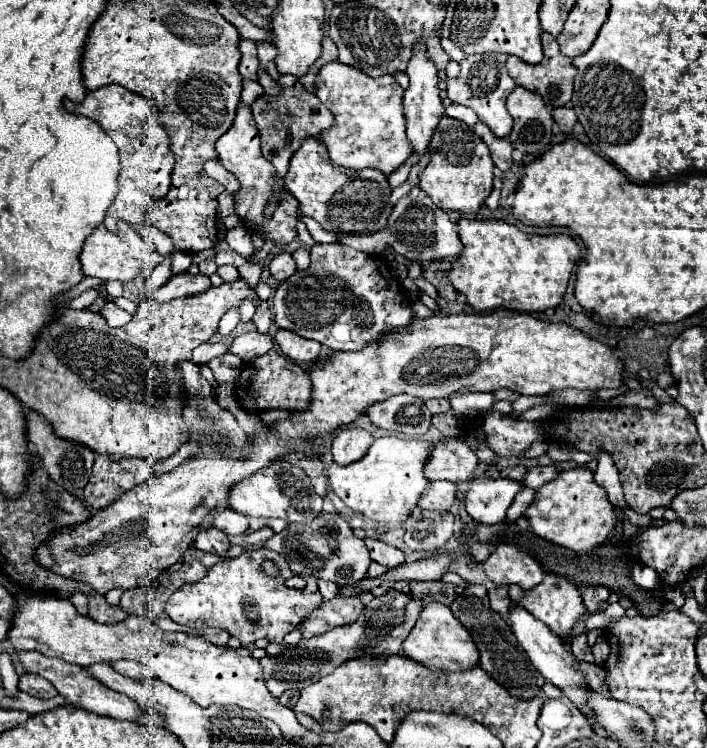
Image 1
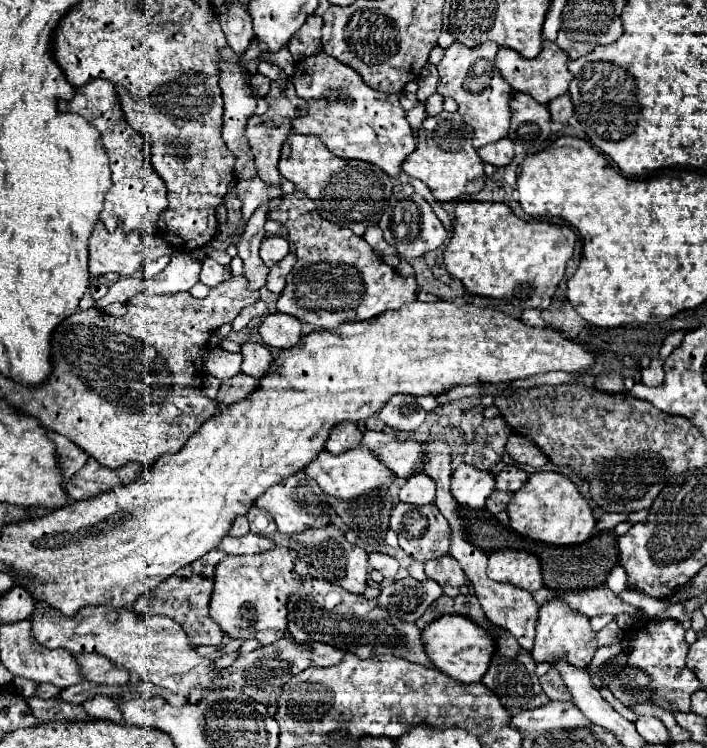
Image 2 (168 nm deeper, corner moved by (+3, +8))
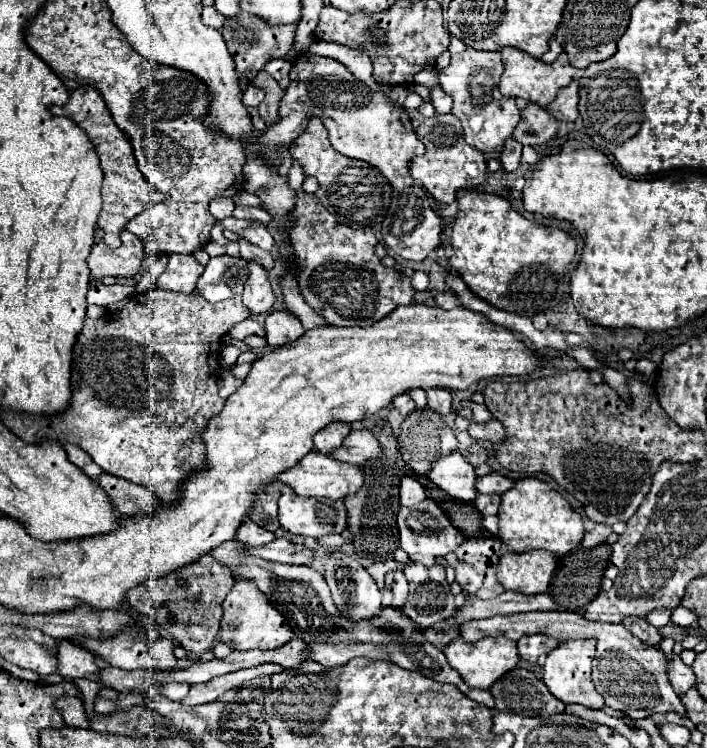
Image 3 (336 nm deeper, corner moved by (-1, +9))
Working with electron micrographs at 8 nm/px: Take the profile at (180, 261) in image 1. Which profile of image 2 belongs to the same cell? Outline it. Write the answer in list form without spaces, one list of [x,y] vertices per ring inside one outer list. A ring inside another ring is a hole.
[[[163,255],[163,257],[159,257],[159,259],[155,259],[155,261],[149,261],[147,265],[145,265],[145,269],[143,269],[143,277],[145,279],[151,279],[151,277],[155,277],[159,271],[163,271],[163,267],[169,263],[169,255]]]

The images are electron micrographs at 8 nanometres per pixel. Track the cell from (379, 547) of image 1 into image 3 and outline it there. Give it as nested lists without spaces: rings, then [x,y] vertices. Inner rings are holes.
[[[395,570],[393,572],[393,584],[391,584],[391,590],[393,590],[393,602],[391,602],[391,606],[393,608],[401,608],[403,604],[405,604],[405,598],[407,598],[407,588],[409,588],[409,584],[407,584],[407,578],[405,578],[405,574],[403,574],[403,570]]]

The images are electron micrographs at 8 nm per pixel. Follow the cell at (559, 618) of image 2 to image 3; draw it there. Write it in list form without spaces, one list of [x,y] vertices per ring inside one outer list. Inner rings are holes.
[[[595,638],[563,640],[547,654],[545,664],[543,664],[543,682],[547,684],[549,692],[555,698],[559,698],[561,702],[569,702],[569,704],[583,704],[587,708],[603,706],[603,698],[597,694],[595,684],[591,680],[591,660],[595,658],[595,648],[597,648]]]

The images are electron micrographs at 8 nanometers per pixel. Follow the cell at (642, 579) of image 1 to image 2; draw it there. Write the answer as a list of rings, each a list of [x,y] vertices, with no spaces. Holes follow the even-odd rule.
[[[615,565],[607,577],[607,587],[613,591],[613,593],[621,593],[623,587],[627,583],[627,575],[625,575],[625,569],[621,565]]]

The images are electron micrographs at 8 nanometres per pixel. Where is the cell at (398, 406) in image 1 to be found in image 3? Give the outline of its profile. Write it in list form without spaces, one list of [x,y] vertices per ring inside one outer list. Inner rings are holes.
[[[399,394],[395,400],[393,400],[393,406],[403,414],[403,416],[409,416],[411,412],[415,412],[415,402],[409,394]]]

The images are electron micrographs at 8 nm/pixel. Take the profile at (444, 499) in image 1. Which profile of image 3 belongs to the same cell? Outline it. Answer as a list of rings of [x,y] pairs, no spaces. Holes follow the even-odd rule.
[[[405,476],[399,486],[399,498],[403,506],[417,506],[427,498],[423,484],[415,476]]]

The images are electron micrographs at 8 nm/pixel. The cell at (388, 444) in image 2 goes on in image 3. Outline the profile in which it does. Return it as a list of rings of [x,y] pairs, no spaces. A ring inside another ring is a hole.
[[[353,430],[345,438],[343,446],[331,452],[333,458],[339,458],[341,462],[359,464],[359,466],[363,466],[373,458],[379,458],[381,454],[383,454],[383,448],[371,430]]]

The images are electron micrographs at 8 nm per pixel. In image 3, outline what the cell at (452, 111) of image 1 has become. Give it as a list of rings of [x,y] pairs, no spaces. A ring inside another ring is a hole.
[[[441,86],[433,88],[433,92],[431,92],[431,104],[435,106],[435,110],[437,110],[439,114],[447,114],[447,112],[451,112],[451,108],[453,108],[451,96],[445,94],[445,92],[441,90]]]

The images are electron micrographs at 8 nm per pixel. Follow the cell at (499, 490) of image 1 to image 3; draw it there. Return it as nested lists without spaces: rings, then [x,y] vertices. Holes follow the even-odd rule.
[[[461,452],[449,454],[447,458],[435,460],[435,466],[429,474],[429,478],[445,490],[449,496],[463,500],[463,502],[473,502],[477,498],[477,474],[475,468],[463,458]]]

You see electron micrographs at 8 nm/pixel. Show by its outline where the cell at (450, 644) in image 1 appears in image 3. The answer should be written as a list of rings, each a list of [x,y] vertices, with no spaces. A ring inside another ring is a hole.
[[[457,636],[453,642],[449,642],[445,646],[445,656],[447,656],[447,662],[449,666],[453,666],[461,678],[467,682],[469,688],[481,688],[481,690],[489,690],[491,684],[501,678],[501,674],[505,674],[507,670],[515,668],[517,666],[517,642],[509,640],[509,638],[503,638],[503,636],[497,636],[497,638],[481,638],[477,642],[467,642],[463,640],[461,636]]]

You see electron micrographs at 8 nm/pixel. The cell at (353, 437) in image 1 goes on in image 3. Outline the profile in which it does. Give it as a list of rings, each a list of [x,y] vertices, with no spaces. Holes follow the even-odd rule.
[[[331,422],[329,426],[325,426],[323,430],[319,430],[313,438],[315,442],[315,448],[323,454],[331,452],[331,450],[337,450],[343,440],[347,438],[347,434],[351,434],[351,426],[347,422]]]

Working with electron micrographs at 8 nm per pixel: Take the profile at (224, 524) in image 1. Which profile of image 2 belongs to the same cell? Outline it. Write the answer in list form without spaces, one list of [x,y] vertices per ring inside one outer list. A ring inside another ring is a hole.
[[[237,517],[237,519],[233,521],[233,525],[231,525],[229,535],[241,537],[241,535],[247,535],[247,533],[249,533],[249,521],[247,521],[247,517]]]

